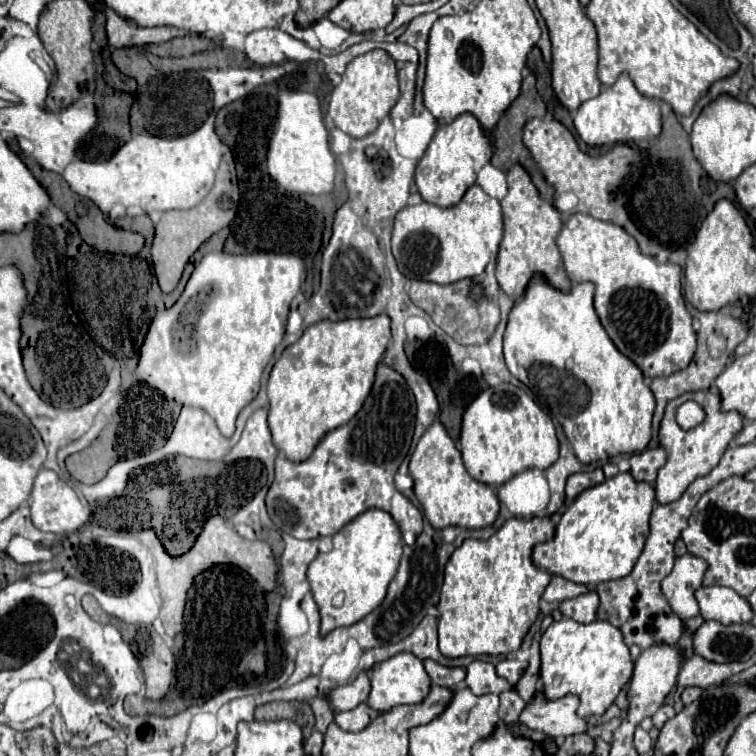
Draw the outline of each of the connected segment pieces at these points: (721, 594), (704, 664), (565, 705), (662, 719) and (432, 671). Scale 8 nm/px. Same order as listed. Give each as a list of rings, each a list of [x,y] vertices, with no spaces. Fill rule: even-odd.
[[[701,586],[695,598],[705,620],[717,620],[719,624],[749,622],[753,616],[751,606],[733,588],[727,586]]]
[[[693,654],[691,658],[685,660],[685,664],[681,666],[679,672],[679,684],[685,686],[713,686],[713,684],[721,684],[725,678],[739,674],[741,670],[745,670],[747,666],[755,664],[755,660],[749,662],[727,662],[727,664],[715,664],[709,660],[703,660],[701,656]]]
[[[537,690],[523,708],[519,722],[529,730],[537,730],[561,740],[565,736],[585,732],[589,726],[587,720],[577,716],[577,706],[577,696],[569,694],[559,700],[547,700],[545,696],[541,696],[541,690]]]
[[[661,706],[655,714],[653,714],[653,724],[655,724],[655,728],[663,728],[663,724],[669,720],[669,718],[673,718],[675,716],[675,710],[673,710],[673,706]]]
[[[425,660],[423,664],[425,664],[425,670],[427,670],[431,682],[437,686],[455,688],[465,680],[465,668],[447,668],[447,666],[441,666],[433,660]]]

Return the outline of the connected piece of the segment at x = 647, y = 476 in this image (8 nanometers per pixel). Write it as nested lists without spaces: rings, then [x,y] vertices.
[[[661,446],[647,448],[647,450],[637,452],[629,458],[629,464],[631,464],[629,472],[635,480],[653,484],[657,478],[657,470],[665,464],[665,460],[667,460],[667,456],[665,456],[665,450]]]

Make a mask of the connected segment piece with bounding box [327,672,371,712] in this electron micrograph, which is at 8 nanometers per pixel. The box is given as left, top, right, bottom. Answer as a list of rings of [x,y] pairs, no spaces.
[[[359,672],[359,676],[345,684],[345,686],[337,686],[329,692],[329,704],[335,712],[341,712],[341,710],[353,710],[357,704],[365,702],[367,696],[369,696],[369,676],[367,672]]]

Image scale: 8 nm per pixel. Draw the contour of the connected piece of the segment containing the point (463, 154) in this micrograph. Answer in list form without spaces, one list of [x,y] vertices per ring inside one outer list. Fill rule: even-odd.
[[[461,114],[453,122],[443,124],[437,128],[429,148],[425,150],[423,158],[417,164],[415,172],[415,184],[419,188],[419,194],[425,202],[437,204],[437,206],[455,206],[469,186],[475,184],[477,172],[491,160],[493,144],[489,136],[485,134],[479,120],[471,114]]]

